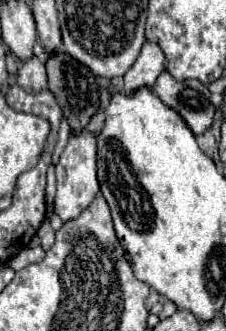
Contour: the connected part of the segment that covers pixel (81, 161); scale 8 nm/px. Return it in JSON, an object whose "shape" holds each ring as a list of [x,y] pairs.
{"shape":[[[81,133],[77,137],[71,137],[57,167],[57,195],[55,195],[55,213],[61,217],[61,221],[71,221],[73,217],[79,217],[81,211],[89,207],[93,197],[99,193],[99,183],[97,183],[97,147],[95,147],[95,137],[89,133]]]}

